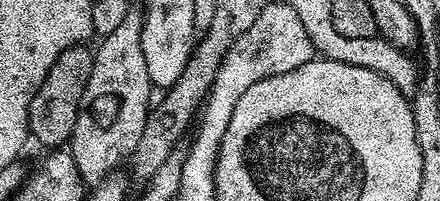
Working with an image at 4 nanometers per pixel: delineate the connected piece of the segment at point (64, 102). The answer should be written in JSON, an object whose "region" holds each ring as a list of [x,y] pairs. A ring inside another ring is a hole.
{"region":[[[87,45],[71,46],[54,60],[54,68],[46,72],[46,80],[42,80],[42,88],[34,92],[34,100],[30,100],[28,109],[28,132],[33,139],[37,138],[48,148],[60,148],[71,143],[74,124],[78,120],[78,104],[82,100],[82,92],[86,92],[86,84],[90,81],[90,72],[94,69],[93,51]]]}

